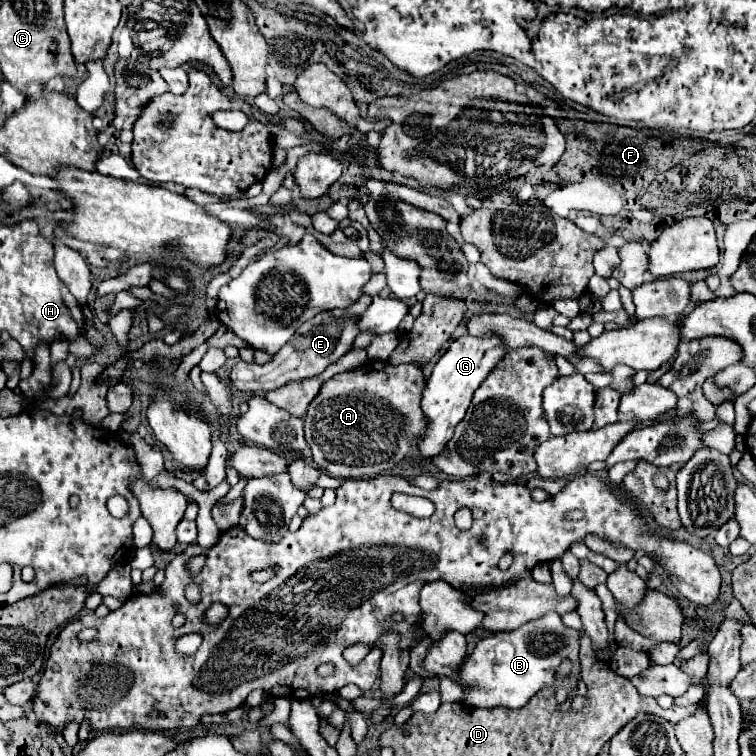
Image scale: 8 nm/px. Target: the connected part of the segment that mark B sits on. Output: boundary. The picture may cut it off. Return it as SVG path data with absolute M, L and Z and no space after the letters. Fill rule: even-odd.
M548 613L536 621L530 621L514 631L490 635L474 647L472 655L460 667L460 687L464 691L462 703L478 709L492 709L492 707L506 707L506 709L520 709L536 695L542 687L556 687L558 703L566 701L566 691L576 685L578 677L578 637L580 631L564 627L556 613ZM568 657L572 659L572 681L570 683L556 683L554 673L560 667L560 661Z

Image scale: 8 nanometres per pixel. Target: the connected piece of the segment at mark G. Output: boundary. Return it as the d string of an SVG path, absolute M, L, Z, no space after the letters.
M462 335L454 339L448 351L436 361L432 375L426 381L426 389L422 395L422 411L428 419L428 431L420 439L420 455L434 457L438 455L444 445L450 441L454 427L462 421L474 391L482 385L482 381L490 375L490 371L504 359L508 353L500 335L486 335L486 337L472 337Z

